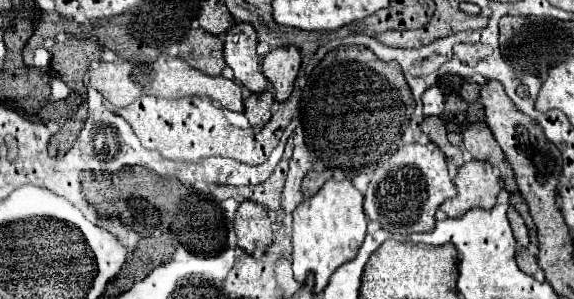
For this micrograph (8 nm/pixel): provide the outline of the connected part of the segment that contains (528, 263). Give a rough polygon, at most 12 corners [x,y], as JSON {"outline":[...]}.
{"outline":[[517,250],[517,266],[529,276],[545,280],[535,256],[527,250]]}

